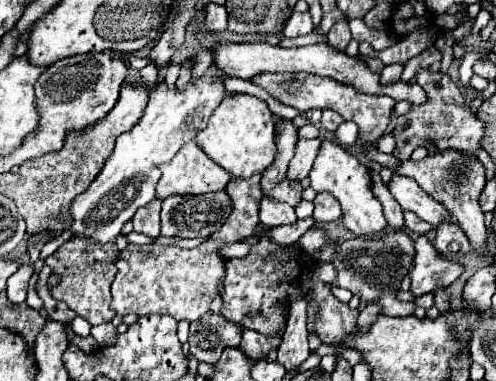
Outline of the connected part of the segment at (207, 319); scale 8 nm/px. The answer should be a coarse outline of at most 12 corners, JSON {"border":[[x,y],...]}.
{"border":[[207,312],[189,328],[191,354],[217,364],[241,326]]}

